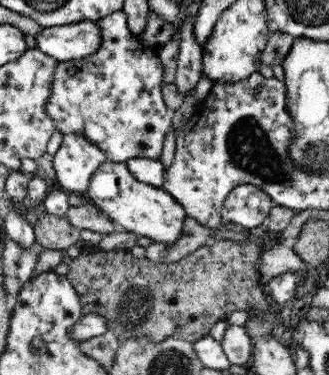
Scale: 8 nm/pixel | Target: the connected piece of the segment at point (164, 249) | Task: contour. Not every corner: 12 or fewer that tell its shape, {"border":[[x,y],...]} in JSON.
{"border":[[185,216],[179,237],[153,242],[146,257],[154,263],[179,261],[213,242],[207,229]]}

